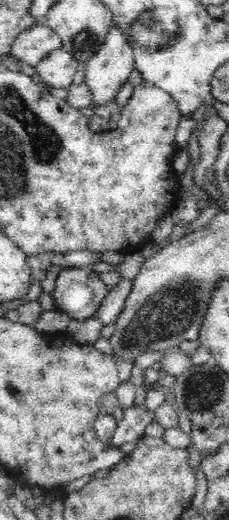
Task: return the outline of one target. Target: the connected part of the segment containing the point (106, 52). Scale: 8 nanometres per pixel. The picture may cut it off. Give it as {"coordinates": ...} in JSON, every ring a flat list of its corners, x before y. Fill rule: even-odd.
{"coordinates":[[111,27,106,43,97,53,86,63,84,69,84,82,90,95,91,109,101,109,107,107,109,103,115,103,117,95,121,89,129,83,131,73,135,71,132,45,126,35,116,27]]}

